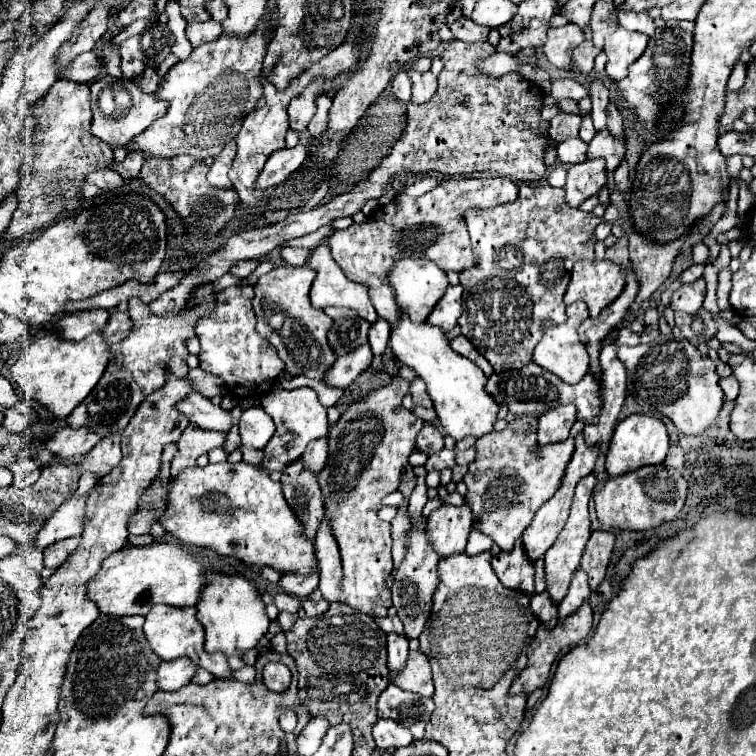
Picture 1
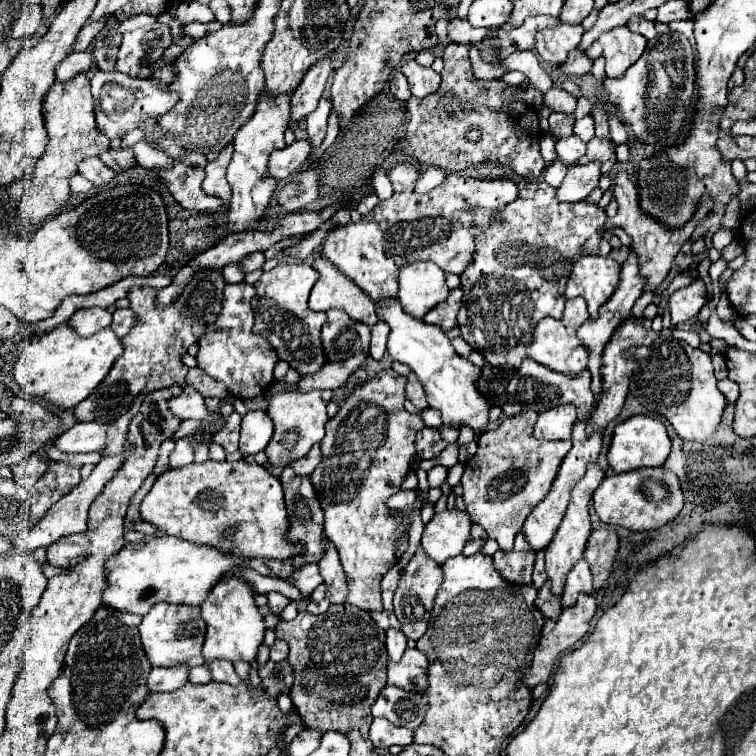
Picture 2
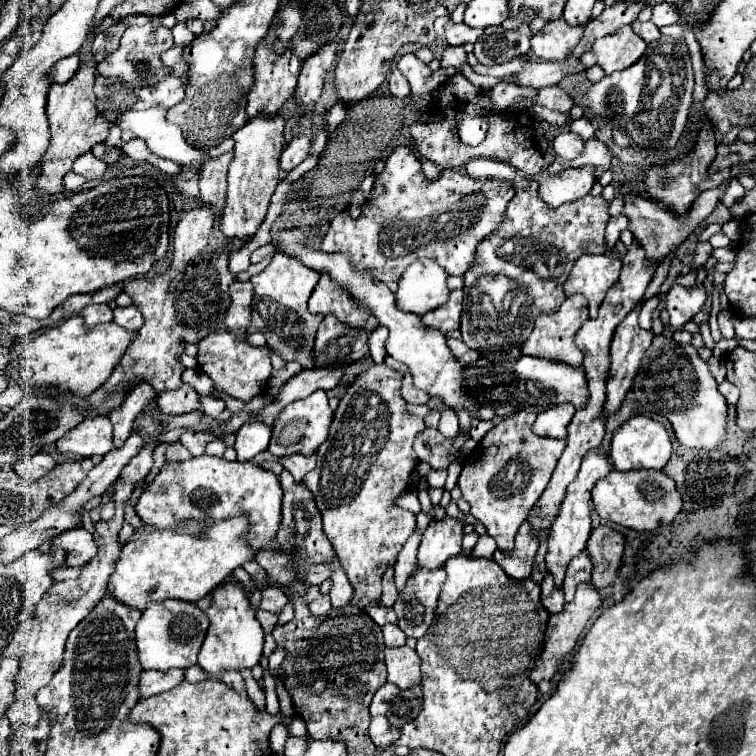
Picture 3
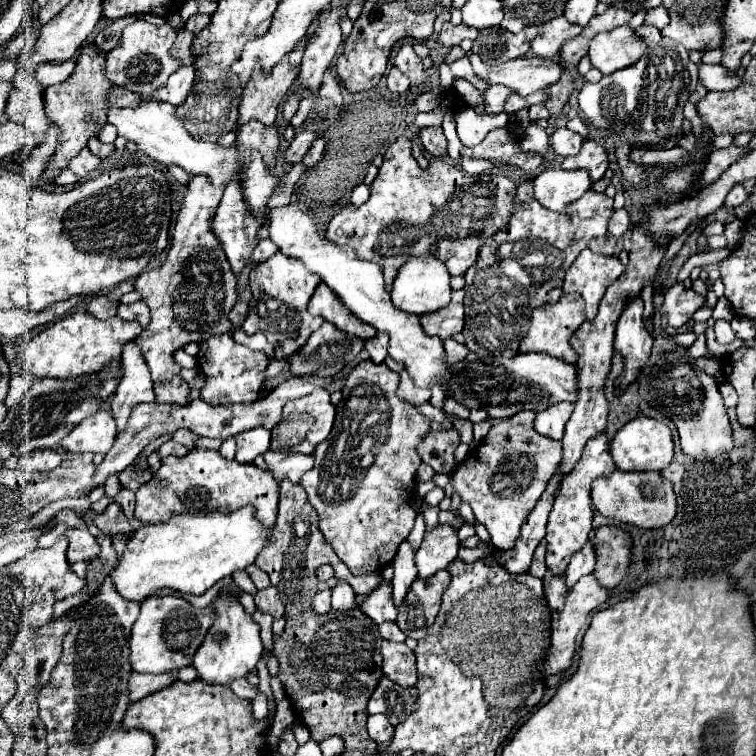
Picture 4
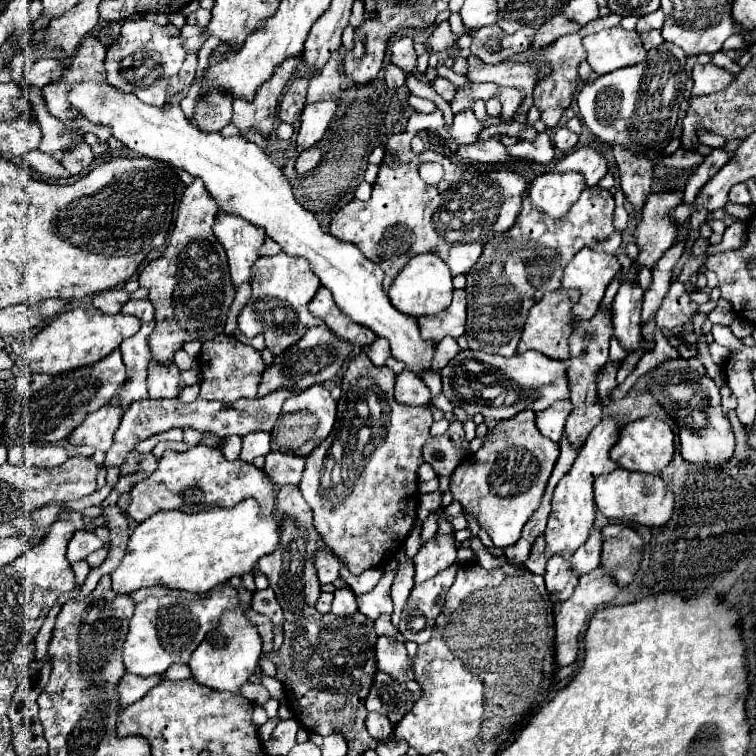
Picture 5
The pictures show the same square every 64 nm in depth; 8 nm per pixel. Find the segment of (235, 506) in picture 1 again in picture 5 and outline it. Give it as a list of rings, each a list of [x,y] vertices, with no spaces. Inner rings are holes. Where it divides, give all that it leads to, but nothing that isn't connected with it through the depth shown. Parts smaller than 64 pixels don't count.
[[[198,444],[194,448],[188,448],[186,452],[166,450],[158,460],[158,468],[130,490],[130,506],[126,514],[134,522],[142,522],[162,510],[182,510],[192,514],[214,504],[234,506],[248,496],[262,504],[262,516],[272,514],[276,502],[276,486],[262,470],[242,460],[230,462],[224,458],[220,448],[208,448],[204,444]]]

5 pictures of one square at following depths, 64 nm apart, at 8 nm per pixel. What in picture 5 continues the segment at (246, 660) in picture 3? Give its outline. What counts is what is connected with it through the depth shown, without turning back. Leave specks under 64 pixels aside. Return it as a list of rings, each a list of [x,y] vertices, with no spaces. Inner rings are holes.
[[[224,612],[220,626],[216,630],[212,630],[202,644],[192,652],[190,656],[190,670],[192,670],[192,678],[212,690],[228,690],[234,692],[236,696],[240,696],[240,688],[250,680],[250,676],[254,674],[256,666],[258,666],[258,658],[262,652],[262,640],[256,632],[256,628],[246,620],[244,614],[238,612]]]

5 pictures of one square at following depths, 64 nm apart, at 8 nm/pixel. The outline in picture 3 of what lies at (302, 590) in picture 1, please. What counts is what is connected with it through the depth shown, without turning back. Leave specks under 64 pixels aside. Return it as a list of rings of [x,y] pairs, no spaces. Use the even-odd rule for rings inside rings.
[[[318,564],[318,566],[314,566],[314,568],[310,568],[310,572],[308,572],[308,576],[306,576],[306,582],[308,584],[322,584],[324,580],[328,580],[330,578],[330,568],[326,566],[326,564]]]

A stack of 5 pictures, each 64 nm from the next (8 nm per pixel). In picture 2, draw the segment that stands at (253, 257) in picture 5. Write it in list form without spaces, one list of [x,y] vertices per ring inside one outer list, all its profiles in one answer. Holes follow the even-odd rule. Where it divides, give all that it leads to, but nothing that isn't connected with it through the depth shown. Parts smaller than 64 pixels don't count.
[[[278,96],[276,100],[260,100],[252,118],[234,134],[234,156],[228,166],[228,182],[232,186],[228,228],[230,232],[254,230],[258,220],[266,214],[272,192],[278,184],[276,178],[268,176],[268,158],[274,150],[284,148],[284,130],[290,120],[290,96]]]

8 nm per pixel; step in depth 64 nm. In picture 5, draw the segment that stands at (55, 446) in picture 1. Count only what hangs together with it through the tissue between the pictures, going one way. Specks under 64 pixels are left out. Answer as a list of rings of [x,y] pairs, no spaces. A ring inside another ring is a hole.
[[[112,402],[92,414],[88,414],[84,418],[84,424],[80,424],[72,436],[70,436],[70,442],[72,444],[88,444],[96,450],[102,450],[102,452],[108,452],[110,444],[112,444],[112,438],[114,438],[114,432],[118,430],[120,426],[120,420],[122,420],[122,406]]]

